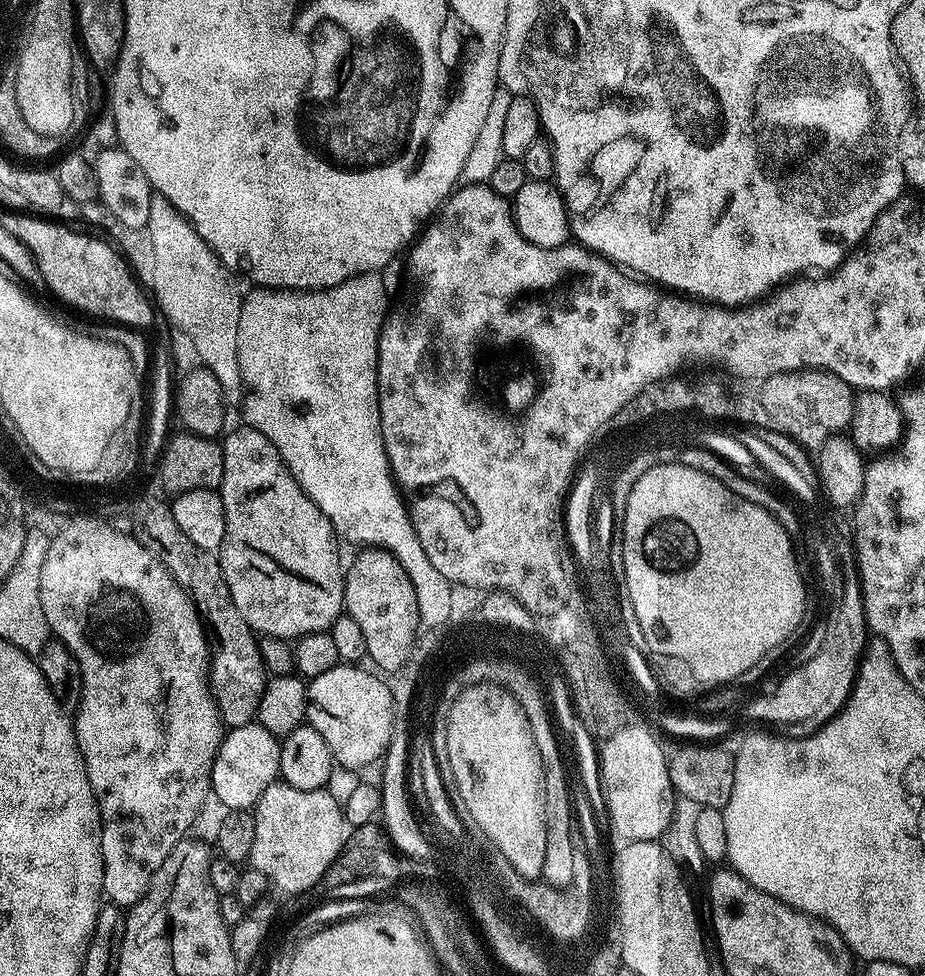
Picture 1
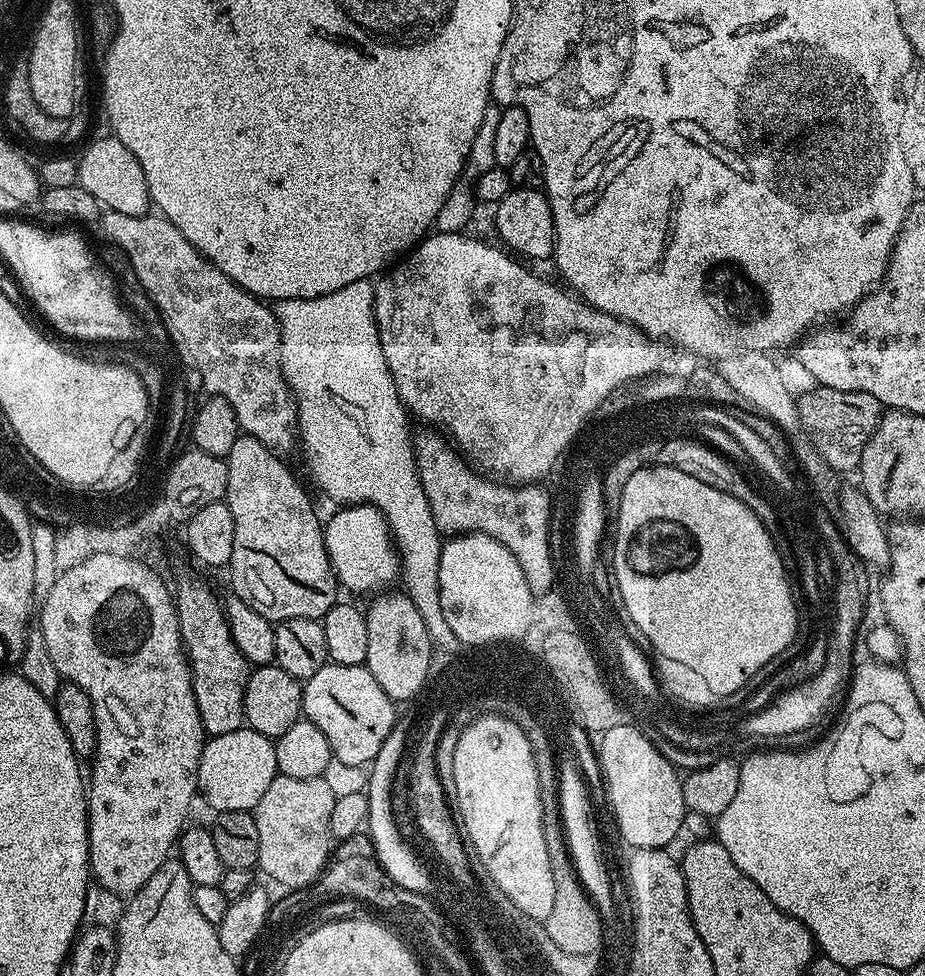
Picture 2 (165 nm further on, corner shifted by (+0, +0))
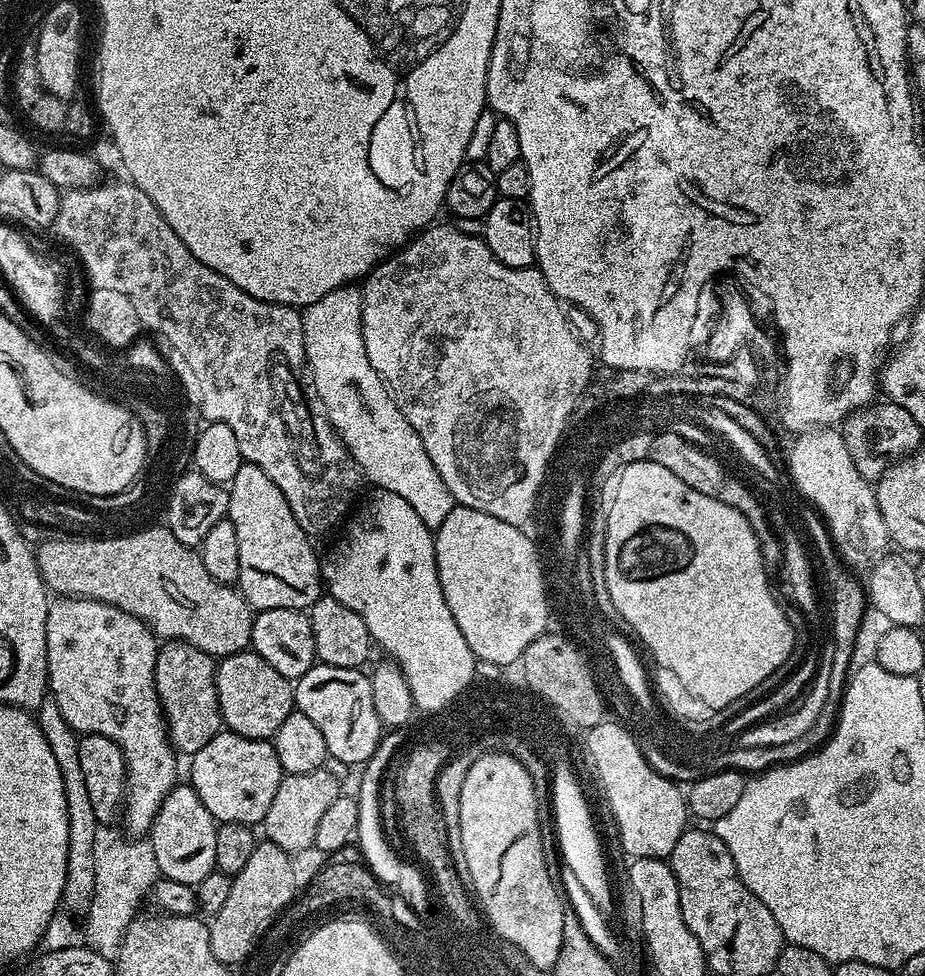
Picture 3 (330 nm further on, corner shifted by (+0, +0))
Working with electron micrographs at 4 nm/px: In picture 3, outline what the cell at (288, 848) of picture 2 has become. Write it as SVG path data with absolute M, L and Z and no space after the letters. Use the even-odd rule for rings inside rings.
M327 767L310 770L306 774L288 774L281 779L278 794L274 794L274 802L270 802L270 810L262 821L262 829L269 841L277 844L283 852L297 854L311 849L314 845L314 834L318 830L318 821L322 814L342 794L342 788L336 776L328 772Z

